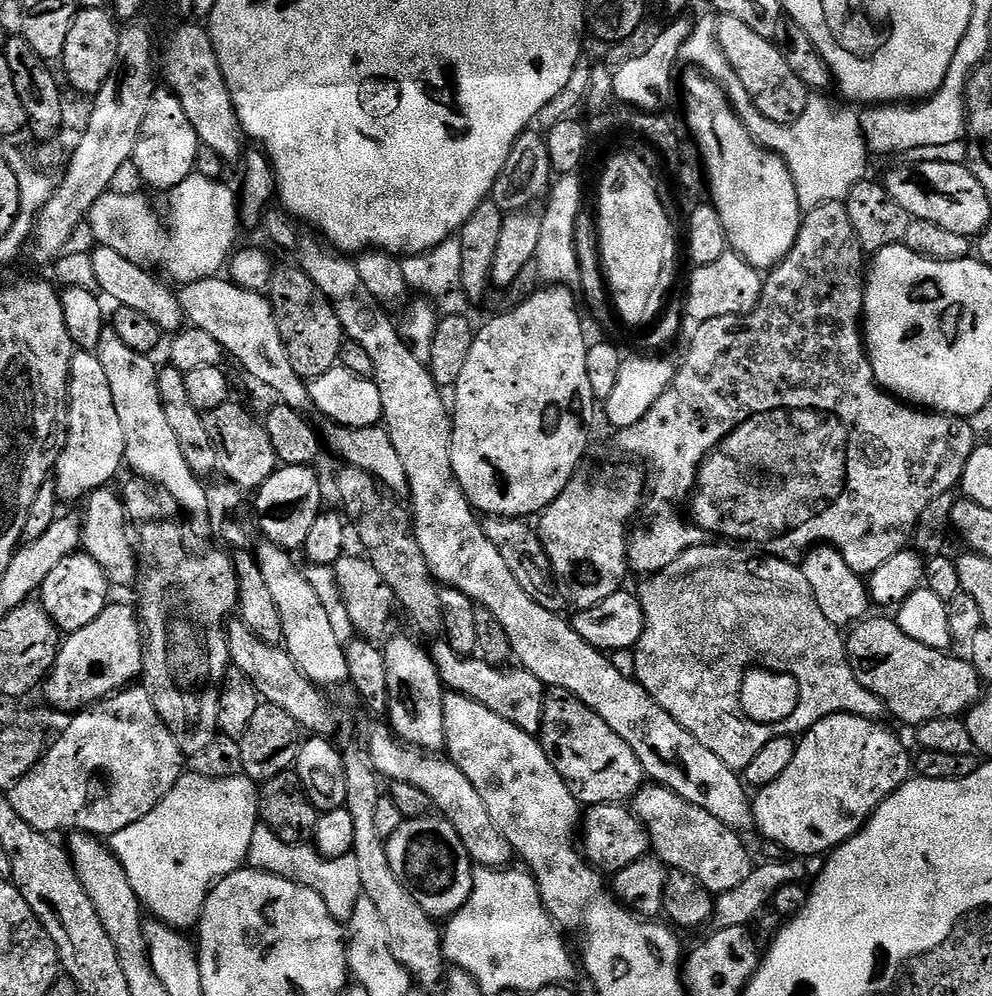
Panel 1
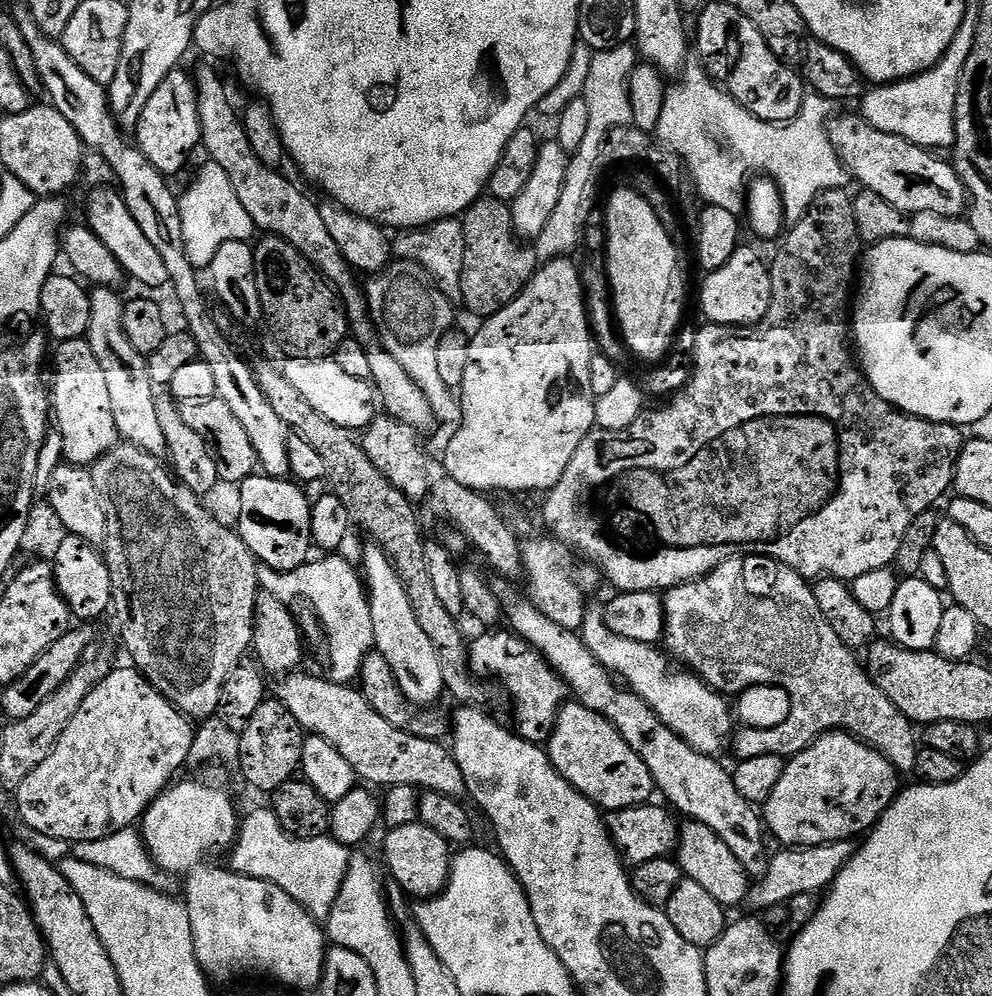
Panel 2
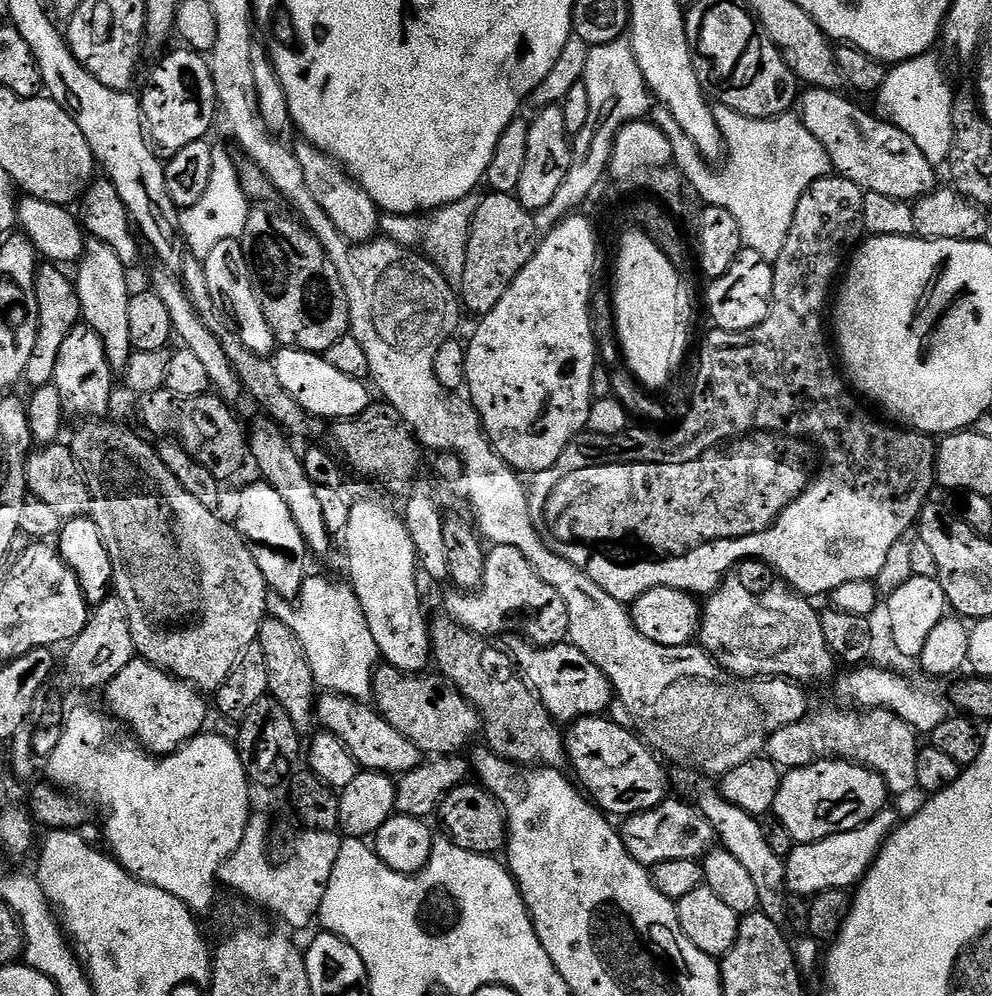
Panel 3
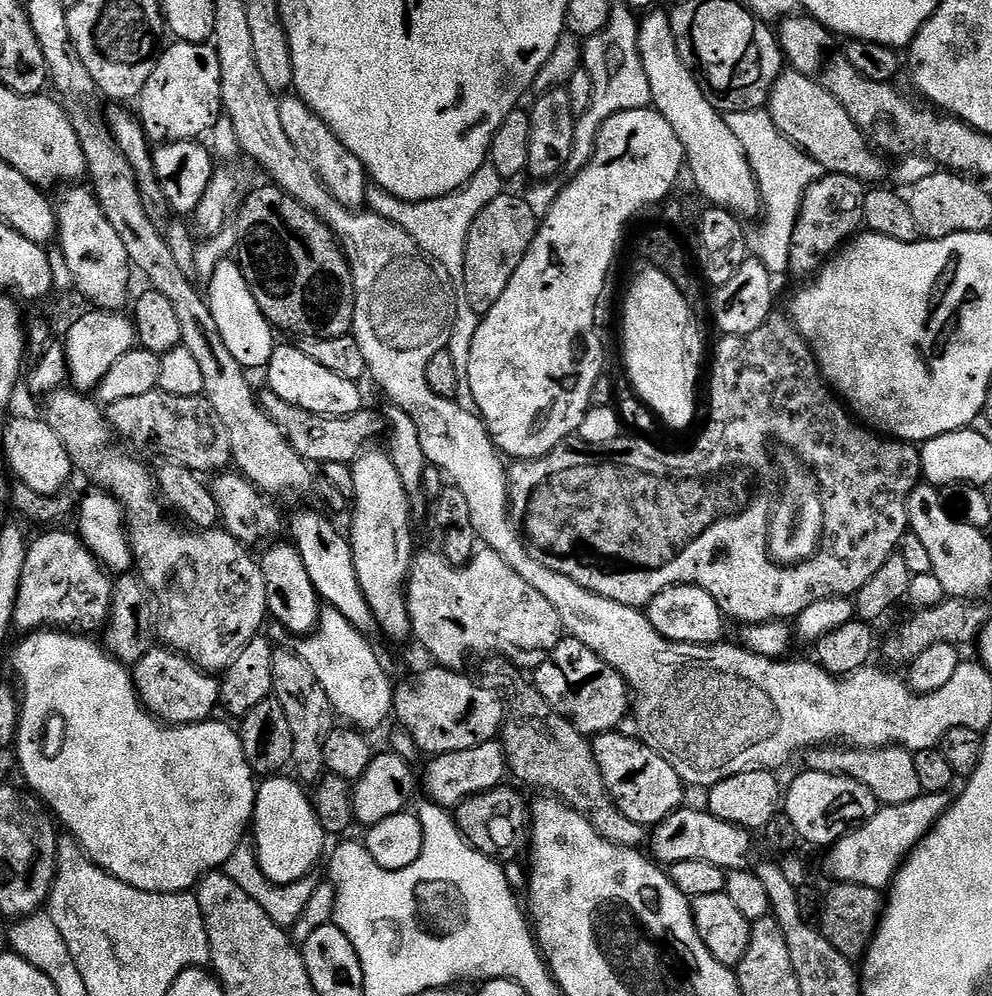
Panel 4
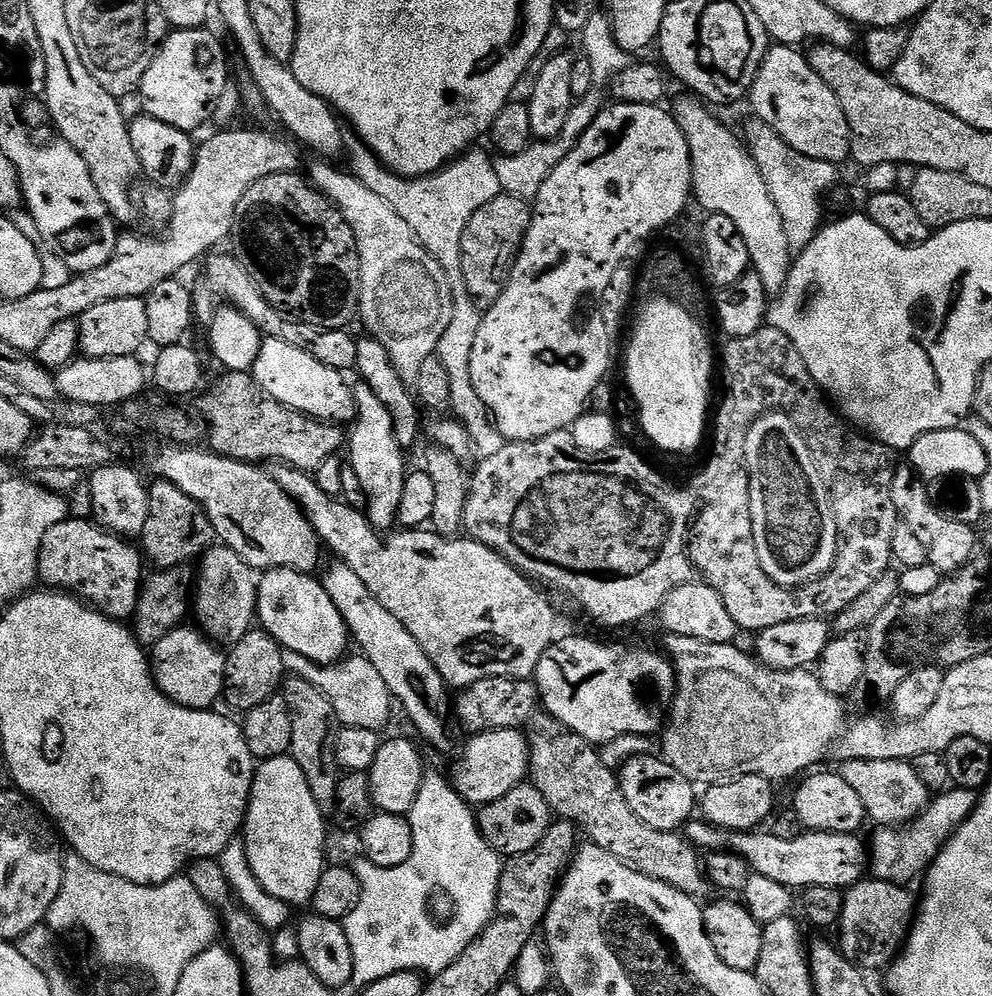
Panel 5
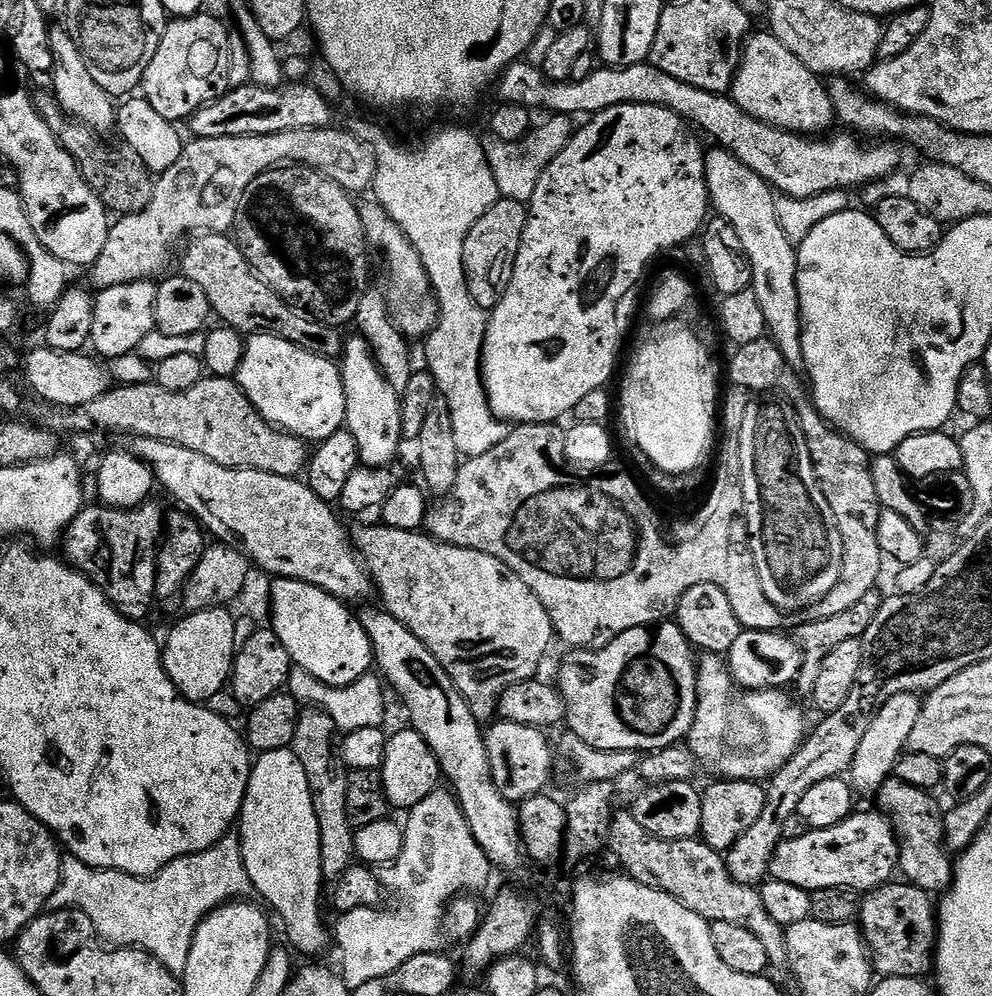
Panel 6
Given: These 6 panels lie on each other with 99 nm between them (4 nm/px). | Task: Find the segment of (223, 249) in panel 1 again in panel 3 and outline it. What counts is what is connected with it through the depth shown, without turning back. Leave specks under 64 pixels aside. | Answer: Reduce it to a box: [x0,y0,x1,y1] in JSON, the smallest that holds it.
[182,146,250,262]

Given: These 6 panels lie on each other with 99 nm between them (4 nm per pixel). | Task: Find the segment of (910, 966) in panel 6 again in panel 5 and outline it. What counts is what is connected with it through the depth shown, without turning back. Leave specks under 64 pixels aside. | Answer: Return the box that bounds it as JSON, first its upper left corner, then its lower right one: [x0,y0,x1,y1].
[838,878,918,974]

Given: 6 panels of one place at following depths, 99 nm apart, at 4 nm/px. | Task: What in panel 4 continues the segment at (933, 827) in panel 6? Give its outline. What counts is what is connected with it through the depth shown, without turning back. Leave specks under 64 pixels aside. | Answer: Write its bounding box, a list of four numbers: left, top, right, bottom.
[802,746,922,805]

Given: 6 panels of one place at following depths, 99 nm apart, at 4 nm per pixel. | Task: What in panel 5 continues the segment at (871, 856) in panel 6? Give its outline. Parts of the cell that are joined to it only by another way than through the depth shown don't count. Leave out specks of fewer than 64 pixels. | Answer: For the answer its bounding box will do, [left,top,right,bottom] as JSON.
[686,818,866,890]

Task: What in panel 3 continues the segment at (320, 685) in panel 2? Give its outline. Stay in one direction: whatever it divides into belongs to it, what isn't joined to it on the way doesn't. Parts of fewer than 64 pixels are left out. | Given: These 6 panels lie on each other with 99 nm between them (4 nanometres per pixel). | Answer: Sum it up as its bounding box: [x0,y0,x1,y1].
[315,692,422,774]

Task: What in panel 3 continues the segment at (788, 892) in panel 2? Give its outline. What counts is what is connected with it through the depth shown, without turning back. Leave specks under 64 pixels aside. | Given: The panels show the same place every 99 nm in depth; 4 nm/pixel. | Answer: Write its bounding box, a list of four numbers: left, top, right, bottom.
[784,806,897,898]

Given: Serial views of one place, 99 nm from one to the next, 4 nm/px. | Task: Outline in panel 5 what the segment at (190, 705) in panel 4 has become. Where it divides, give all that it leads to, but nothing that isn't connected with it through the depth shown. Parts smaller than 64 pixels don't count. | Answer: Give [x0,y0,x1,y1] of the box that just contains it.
[150,626,225,712]

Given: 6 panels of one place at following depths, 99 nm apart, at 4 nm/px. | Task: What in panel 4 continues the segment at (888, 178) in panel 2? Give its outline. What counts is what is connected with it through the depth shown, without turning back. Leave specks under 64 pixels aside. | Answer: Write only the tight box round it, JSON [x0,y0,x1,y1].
[766,70,885,182]

